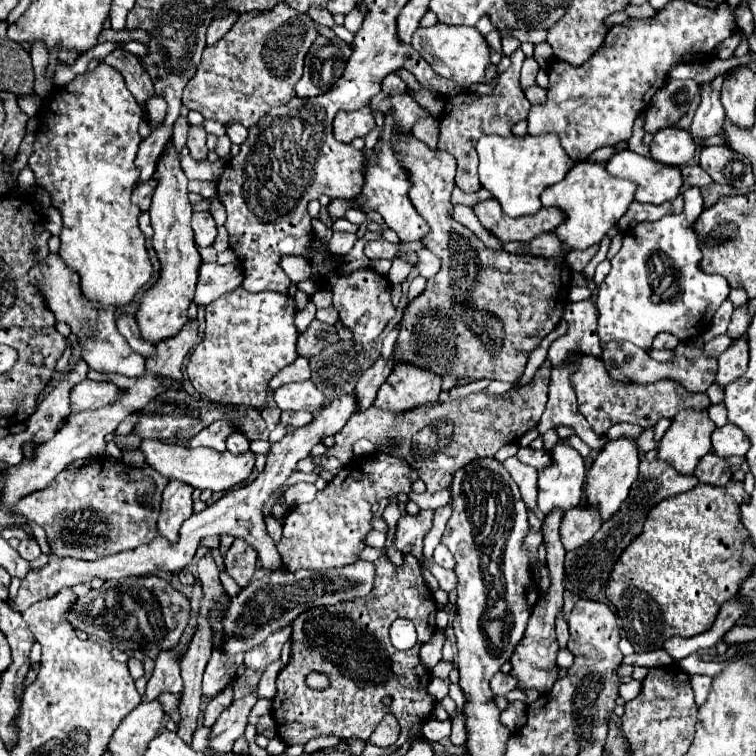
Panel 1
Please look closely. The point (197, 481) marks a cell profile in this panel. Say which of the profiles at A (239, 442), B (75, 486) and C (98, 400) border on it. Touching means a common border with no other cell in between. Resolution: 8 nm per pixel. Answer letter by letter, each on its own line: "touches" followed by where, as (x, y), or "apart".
A: touches (237, 453)
B: touches (157, 471)
C: apart

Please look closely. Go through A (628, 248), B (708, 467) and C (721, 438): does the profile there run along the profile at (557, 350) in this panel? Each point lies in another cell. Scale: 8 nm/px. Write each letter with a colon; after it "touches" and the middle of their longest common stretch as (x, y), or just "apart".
A: touches (597, 324)
B: apart
C: apart

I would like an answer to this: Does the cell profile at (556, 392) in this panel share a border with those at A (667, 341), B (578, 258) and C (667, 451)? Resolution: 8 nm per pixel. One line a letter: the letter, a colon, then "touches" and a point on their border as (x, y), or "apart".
A: apart
B: apart
C: apart

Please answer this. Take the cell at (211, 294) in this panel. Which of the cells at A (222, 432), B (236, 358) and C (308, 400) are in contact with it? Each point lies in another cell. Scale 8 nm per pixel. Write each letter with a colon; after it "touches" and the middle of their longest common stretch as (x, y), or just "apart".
A: apart
B: touches (223, 295)
C: apart

